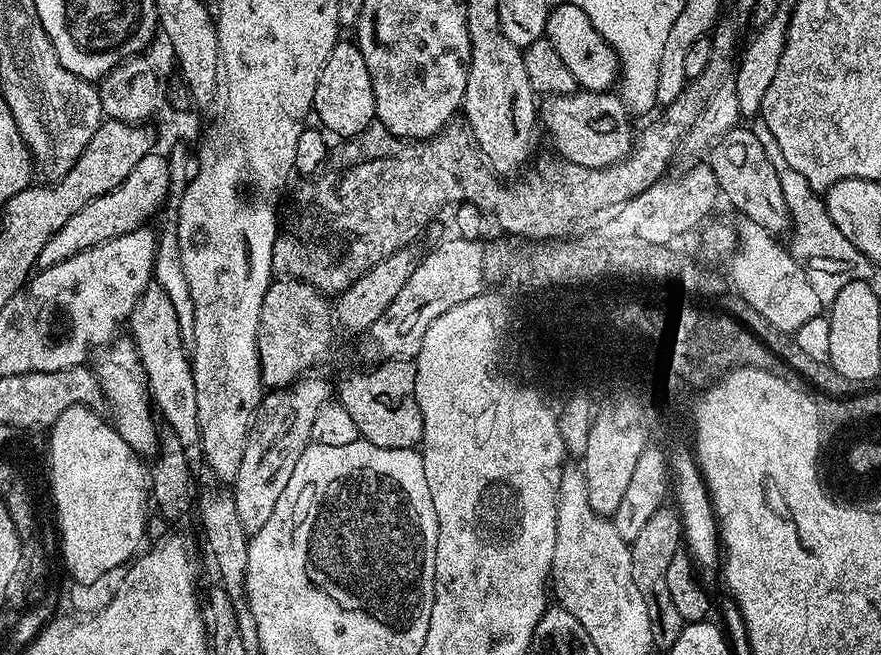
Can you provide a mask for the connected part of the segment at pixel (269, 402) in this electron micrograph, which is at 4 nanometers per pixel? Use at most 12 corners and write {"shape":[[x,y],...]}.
{"shape":[[320,374],[263,393],[230,495],[262,530],[334,388]]}

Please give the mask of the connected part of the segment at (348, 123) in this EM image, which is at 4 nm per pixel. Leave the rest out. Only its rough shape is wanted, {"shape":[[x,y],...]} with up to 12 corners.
{"shape":[[337,41],[316,79],[321,127],[356,136],[376,115],[361,50]]}

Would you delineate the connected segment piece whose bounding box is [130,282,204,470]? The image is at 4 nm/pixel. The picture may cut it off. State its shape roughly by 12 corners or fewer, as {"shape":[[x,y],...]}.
{"shape":[[149,283],[130,317],[148,395],[204,464],[198,394],[166,290]]}

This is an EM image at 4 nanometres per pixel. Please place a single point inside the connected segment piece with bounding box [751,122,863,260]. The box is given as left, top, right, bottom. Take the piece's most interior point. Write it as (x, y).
(813, 233)

